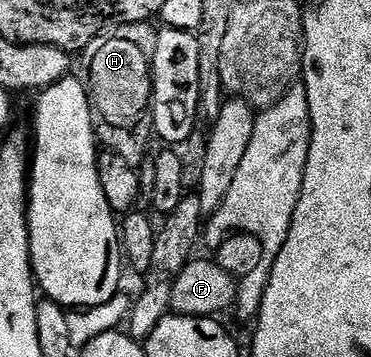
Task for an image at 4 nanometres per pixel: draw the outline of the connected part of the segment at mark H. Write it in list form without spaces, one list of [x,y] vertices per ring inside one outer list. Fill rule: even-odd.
[[[139,21],[133,25],[119,25],[113,29],[105,29],[99,33],[87,49],[83,50],[82,57],[88,60],[88,102],[92,104],[95,117],[96,140],[107,152],[122,155],[126,163],[137,167],[147,162],[148,144],[154,141],[154,126],[152,123],[152,64],[156,50],[155,28],[151,24]]]

